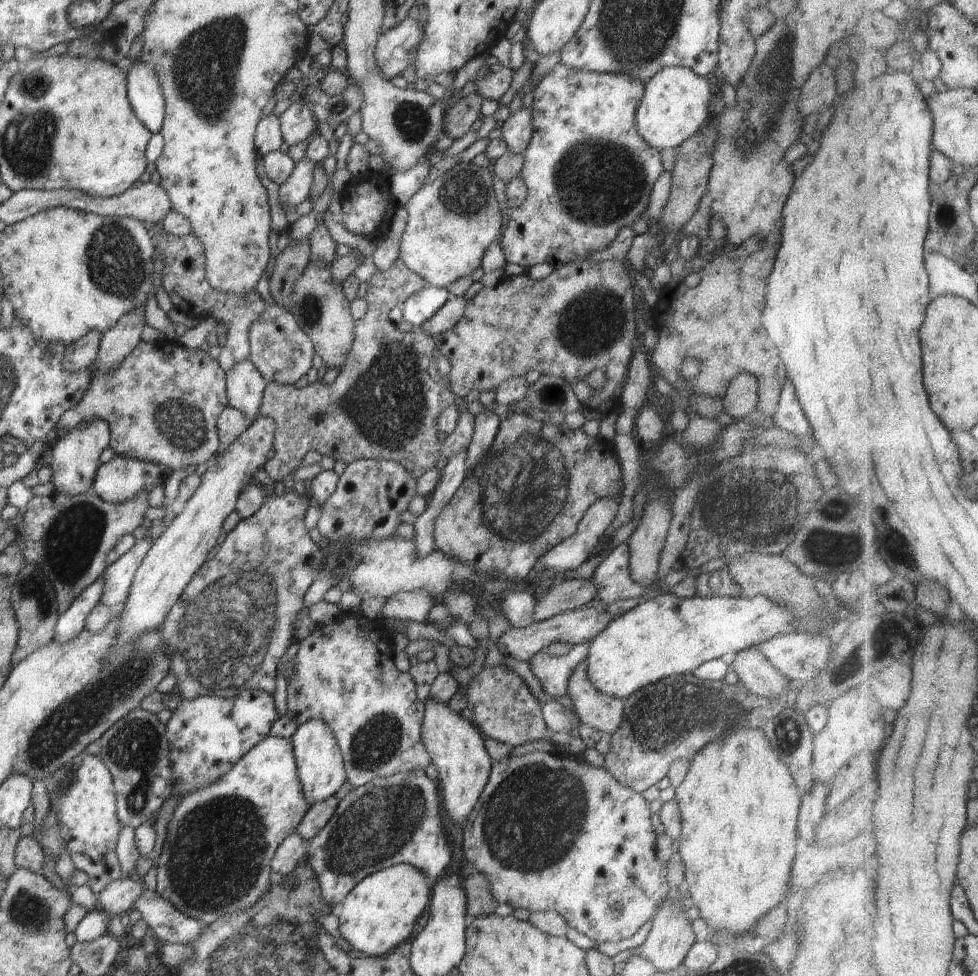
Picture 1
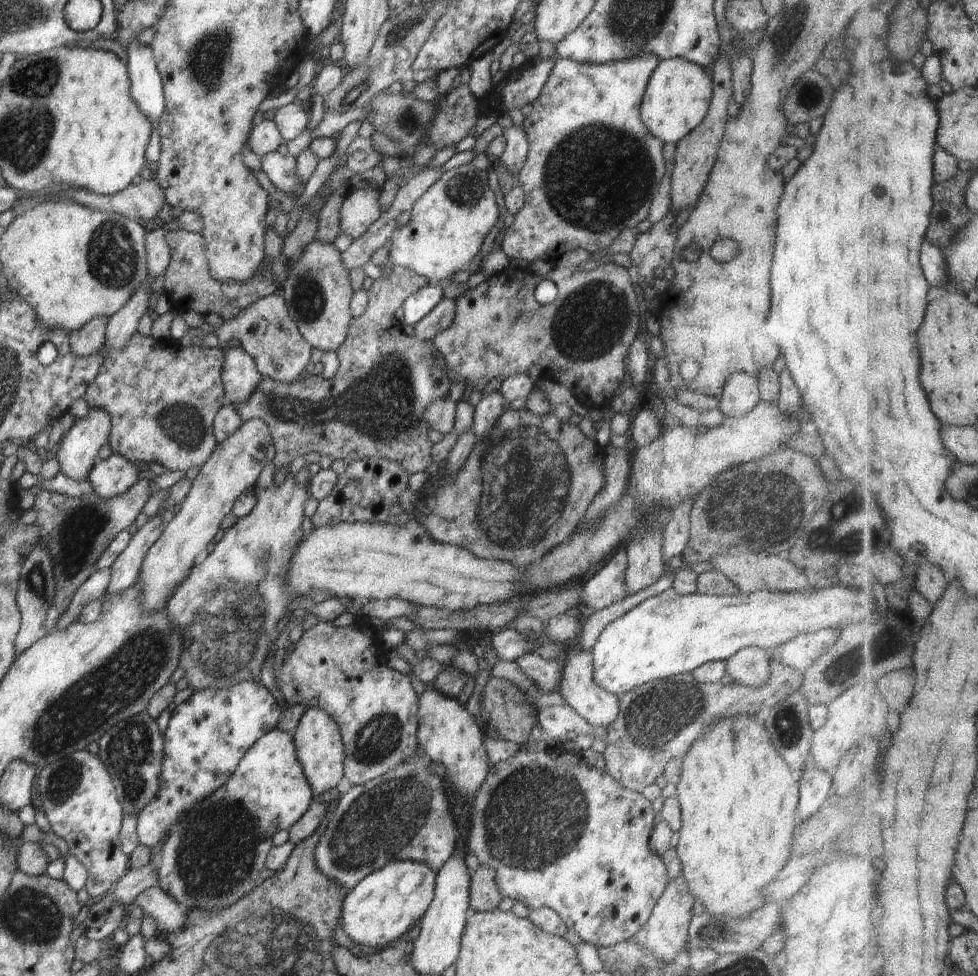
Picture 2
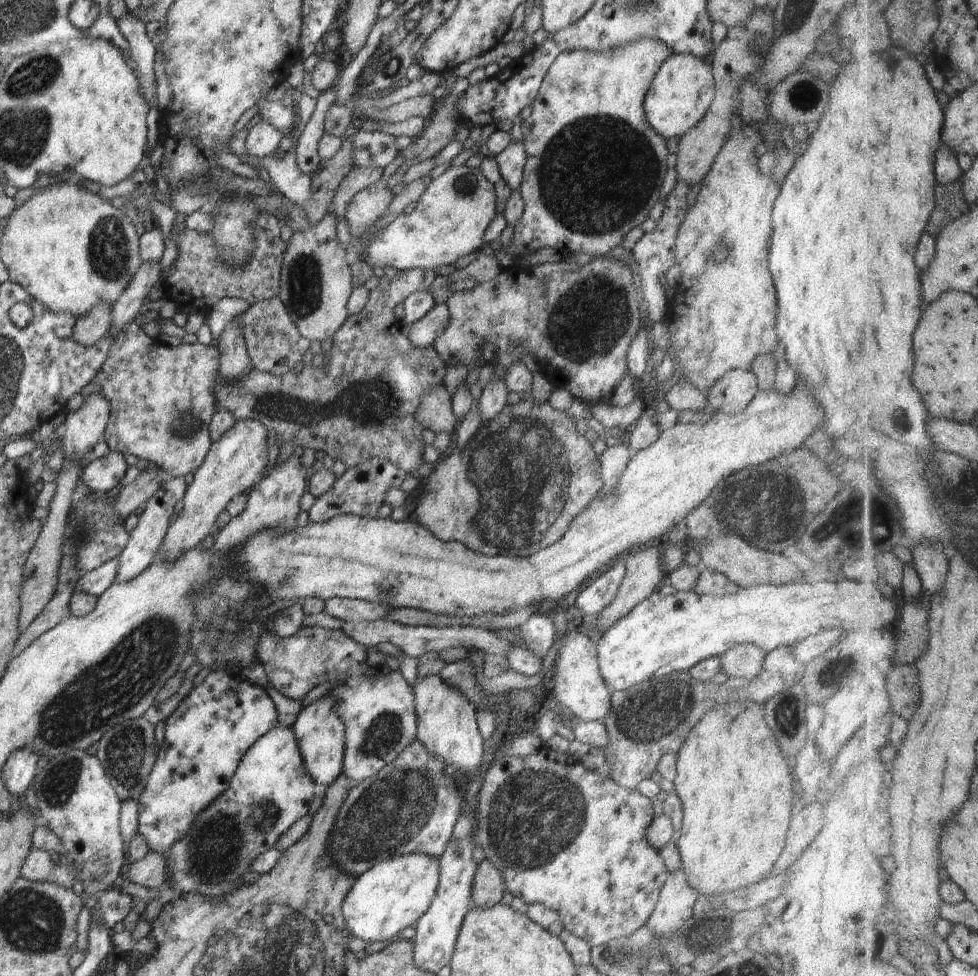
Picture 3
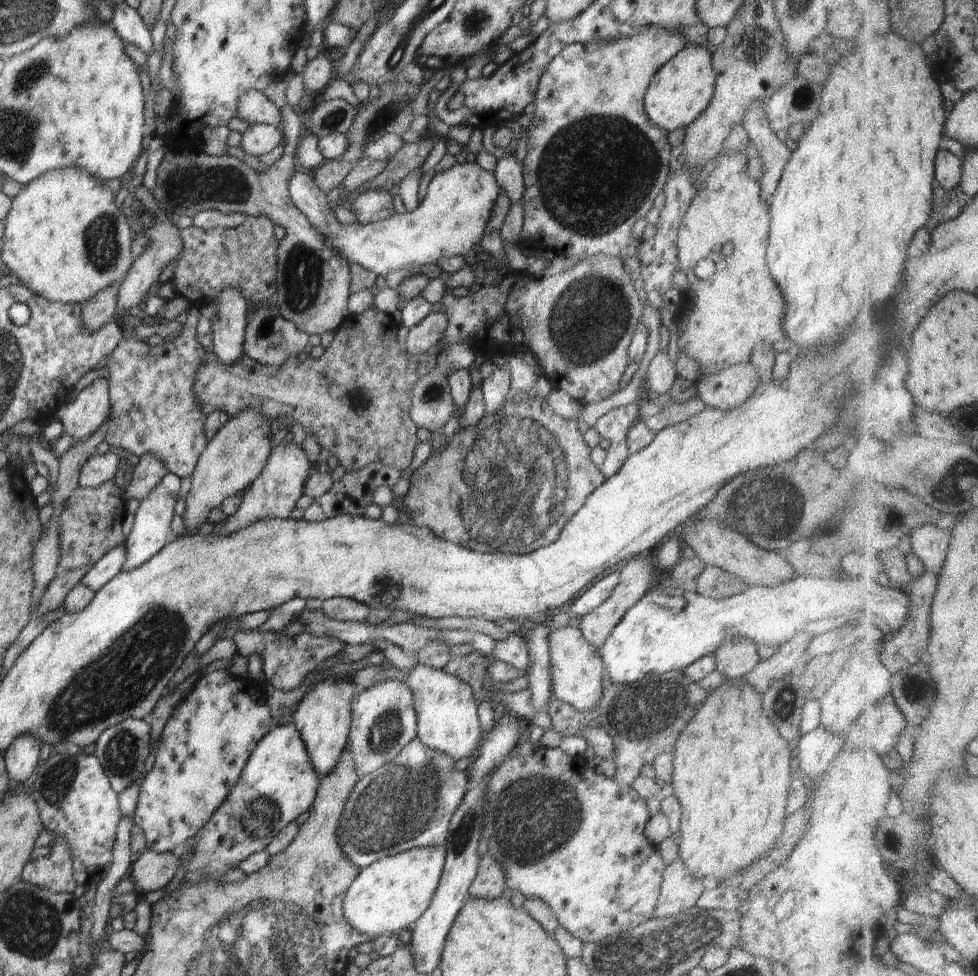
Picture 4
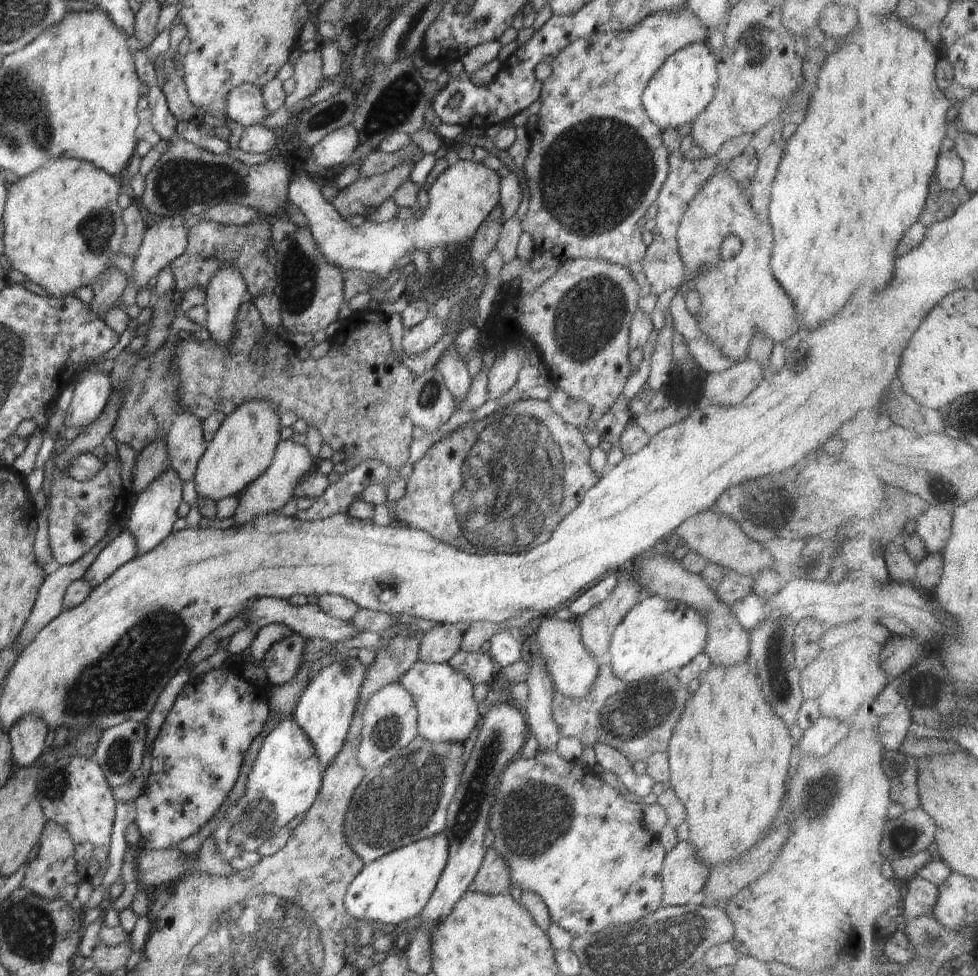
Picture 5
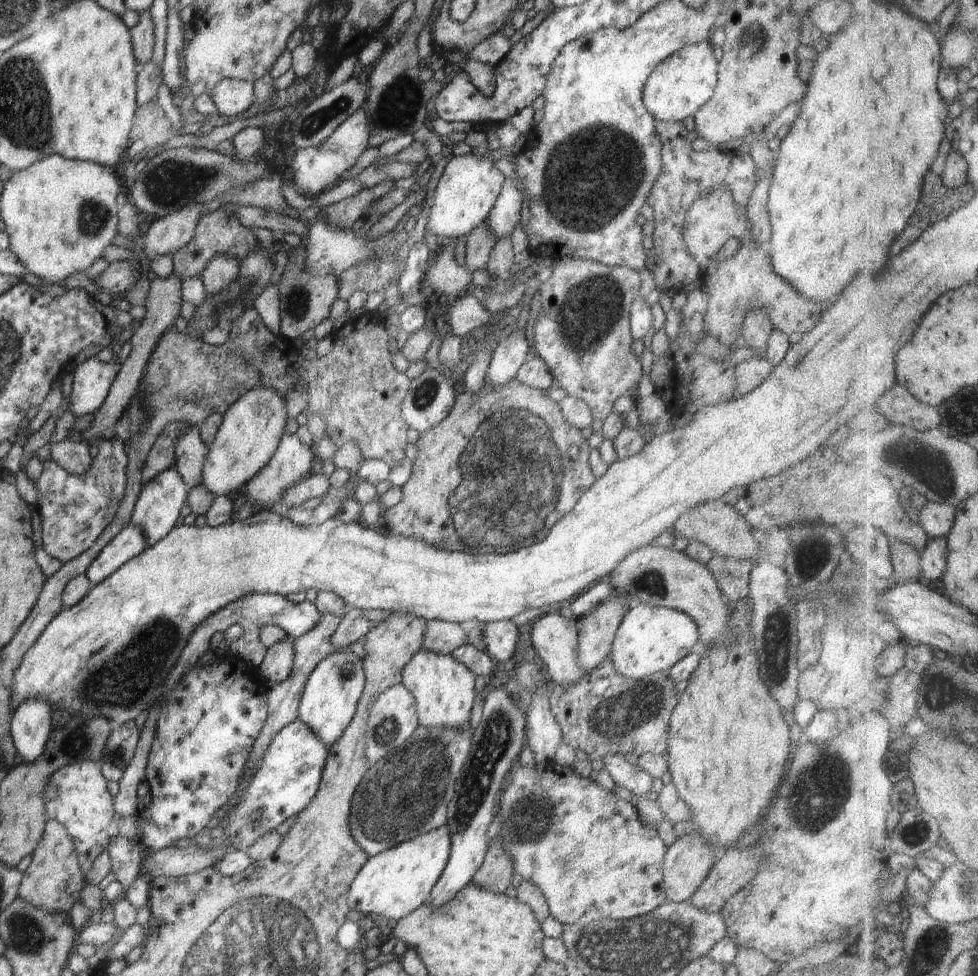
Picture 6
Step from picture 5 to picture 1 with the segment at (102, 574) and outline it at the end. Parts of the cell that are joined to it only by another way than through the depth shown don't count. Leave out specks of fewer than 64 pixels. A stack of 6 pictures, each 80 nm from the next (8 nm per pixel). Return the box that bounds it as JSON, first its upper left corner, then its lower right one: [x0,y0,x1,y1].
[54,576,104,643]

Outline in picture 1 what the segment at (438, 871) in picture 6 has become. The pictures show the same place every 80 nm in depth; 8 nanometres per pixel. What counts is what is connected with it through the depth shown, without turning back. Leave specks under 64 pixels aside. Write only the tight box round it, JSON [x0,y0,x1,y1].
[334,863,431,956]

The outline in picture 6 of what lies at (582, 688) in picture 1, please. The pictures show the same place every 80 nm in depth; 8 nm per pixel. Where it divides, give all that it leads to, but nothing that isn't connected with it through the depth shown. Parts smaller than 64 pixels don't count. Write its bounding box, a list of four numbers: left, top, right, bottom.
[530,613,583,686]

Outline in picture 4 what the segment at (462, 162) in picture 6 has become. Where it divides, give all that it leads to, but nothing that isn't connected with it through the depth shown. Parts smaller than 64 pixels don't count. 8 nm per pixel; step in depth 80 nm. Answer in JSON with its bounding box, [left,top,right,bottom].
[289,163,501,276]

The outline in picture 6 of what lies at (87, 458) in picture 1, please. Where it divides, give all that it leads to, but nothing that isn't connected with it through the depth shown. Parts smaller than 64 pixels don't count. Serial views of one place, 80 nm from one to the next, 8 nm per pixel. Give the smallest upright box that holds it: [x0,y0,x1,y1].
[69,357,120,417]

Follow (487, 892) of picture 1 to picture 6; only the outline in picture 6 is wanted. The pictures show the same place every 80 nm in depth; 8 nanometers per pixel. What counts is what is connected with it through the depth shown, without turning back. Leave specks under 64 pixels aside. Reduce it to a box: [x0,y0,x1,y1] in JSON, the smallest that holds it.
[471,835,516,893]

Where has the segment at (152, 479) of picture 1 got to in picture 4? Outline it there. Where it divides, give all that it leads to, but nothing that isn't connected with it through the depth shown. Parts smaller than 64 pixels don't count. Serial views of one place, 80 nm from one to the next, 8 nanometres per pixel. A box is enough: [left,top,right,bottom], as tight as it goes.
[79,449,122,488]

